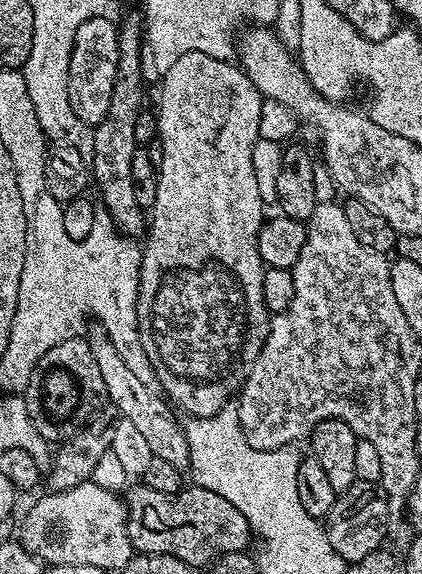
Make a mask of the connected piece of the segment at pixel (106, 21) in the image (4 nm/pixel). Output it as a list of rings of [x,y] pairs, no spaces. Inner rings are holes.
[[[98,16],[89,18],[89,22],[81,22],[71,50],[69,102],[77,118],[92,126],[102,122],[109,111],[109,102],[113,99],[113,82],[117,78],[119,57],[119,28],[113,21],[111,16]]]

